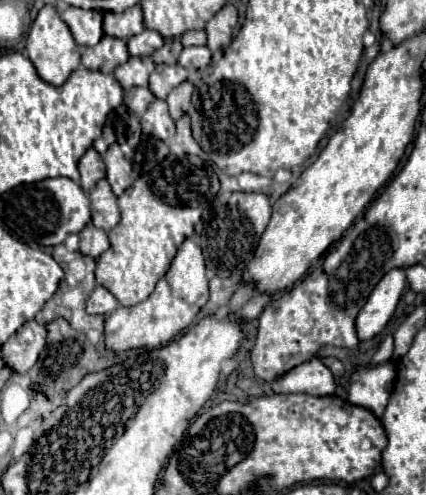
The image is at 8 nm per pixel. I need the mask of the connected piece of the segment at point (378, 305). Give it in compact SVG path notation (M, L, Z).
M392 269L378 281L366 305L360 309L356 317L356 333L360 341L372 339L388 325L388 321L396 311L404 285L406 285L404 269Z

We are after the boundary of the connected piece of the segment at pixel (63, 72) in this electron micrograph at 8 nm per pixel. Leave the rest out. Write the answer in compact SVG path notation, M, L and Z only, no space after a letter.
M44 5L38 13L38 17L34 19L28 39L26 39L26 51L28 57L32 61L32 65L36 67L38 75L50 83L50 85L62 85L68 75L80 67L80 47L76 45L68 25L60 19L60 15L56 13L56 9L52 5Z

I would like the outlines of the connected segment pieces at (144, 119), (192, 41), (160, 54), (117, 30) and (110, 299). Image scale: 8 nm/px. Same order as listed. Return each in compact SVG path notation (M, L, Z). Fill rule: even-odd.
M166 99L152 101L152 105L148 107L148 111L140 117L142 133L158 137L158 140L164 141L169 146L172 156L177 159L183 159L186 156L192 155L192 153L186 153L184 147L176 139L178 137L178 121L180 121L180 125L188 125L190 133L192 133L191 119L187 111L180 119L172 119L170 113L168 113Z
M186 31L182 35L182 45L192 47L192 45L206 45L206 31Z
M166 43L160 51L156 51L156 53L152 55L152 59L154 59L156 63L168 63L168 65L176 63L176 57L172 55L172 51L170 51L170 45L168 45L168 43Z
M134 5L124 13L104 13L104 33L118 39L128 39L144 31L142 23L142 9Z
M98 285L86 301L86 311L90 315L108 315L114 309L118 309L118 299L102 285Z

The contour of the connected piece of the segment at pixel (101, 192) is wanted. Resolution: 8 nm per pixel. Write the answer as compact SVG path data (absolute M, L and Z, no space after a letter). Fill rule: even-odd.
M106 179L98 181L98 185L90 191L91 221L95 227L110 231L120 221L120 209L116 205L116 195L110 189Z

